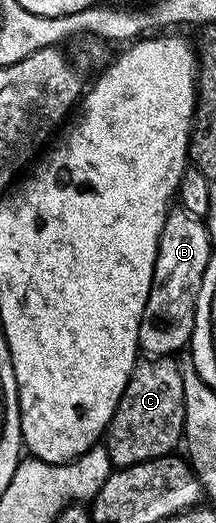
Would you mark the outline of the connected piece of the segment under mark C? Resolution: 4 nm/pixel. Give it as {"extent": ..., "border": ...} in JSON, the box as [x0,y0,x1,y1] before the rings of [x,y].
{"extent":[105,356,185,469],"border":[[[171,356],[143,358],[131,371],[121,402],[105,433],[105,447],[116,469],[170,456],[184,439],[185,386],[180,361]]]}

